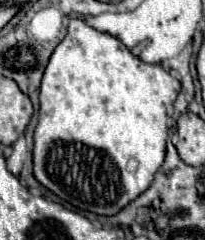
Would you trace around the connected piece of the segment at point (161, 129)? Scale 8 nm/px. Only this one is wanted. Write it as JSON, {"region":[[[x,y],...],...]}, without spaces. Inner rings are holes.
{"region":[[[71,19],[67,35],[53,51],[41,81],[39,125],[33,135],[33,171],[37,181],[79,209],[97,215],[119,213],[151,185],[153,173],[165,159],[165,143],[169,135],[167,105],[175,101],[179,89],[179,79],[163,69],[163,65],[151,65],[145,61],[141,65],[141,59],[117,37],[93,29],[83,19]]]}

